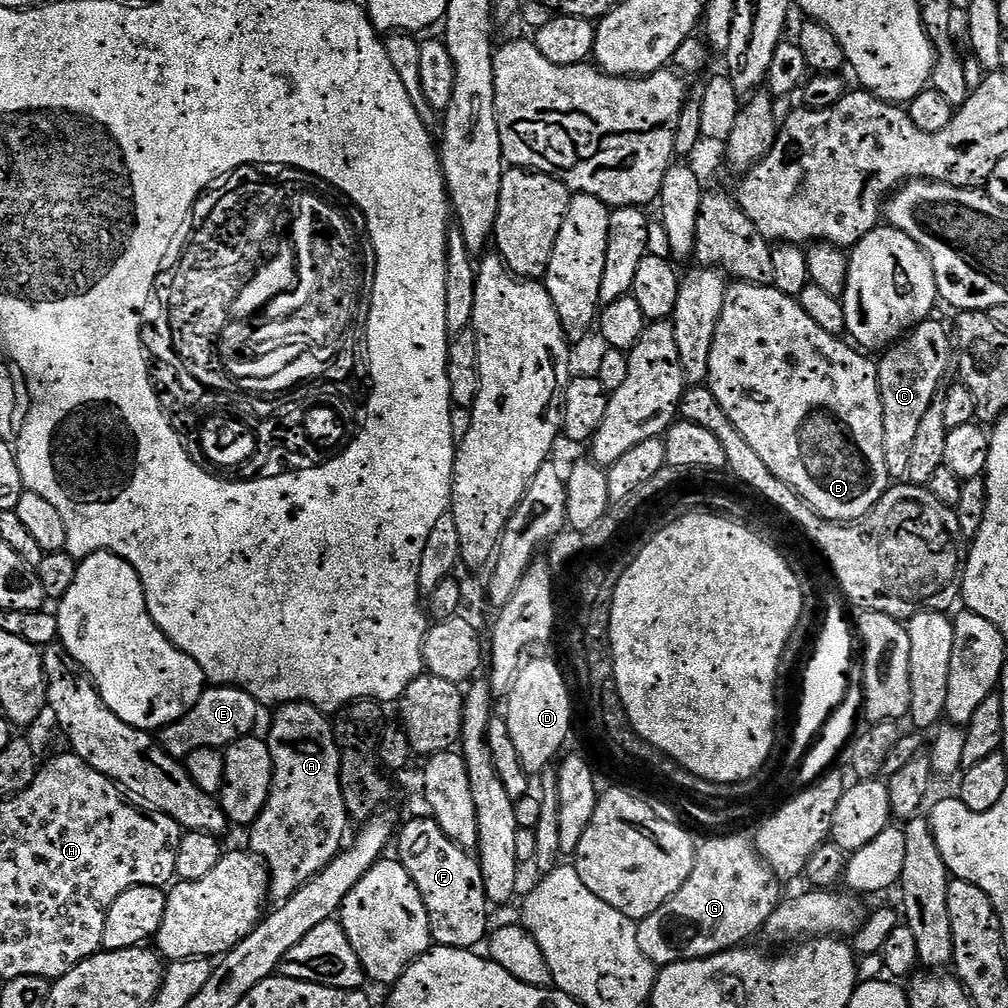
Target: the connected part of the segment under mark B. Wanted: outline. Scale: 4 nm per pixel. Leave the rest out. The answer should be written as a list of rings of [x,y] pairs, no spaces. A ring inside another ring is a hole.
[[[736,282],[733,283],[724,294],[722,318],[718,318],[718,330],[714,330],[714,346],[710,346],[710,370],[708,371],[708,378],[706,381],[706,386],[714,394],[714,398],[718,398],[718,406],[722,406],[726,418],[730,418],[730,422],[734,422],[734,430],[738,430],[738,434],[742,434],[742,438],[746,438],[750,450],[754,450],[754,454],[758,454],[758,458],[762,458],[762,462],[766,462],[766,466],[770,466],[770,474],[774,474],[779,480],[786,482],[786,486],[790,486],[794,489],[797,496],[799,496],[804,503],[810,505],[823,520],[830,520],[833,522],[855,522],[857,520],[863,520],[864,517],[867,516],[868,511],[884,497],[884,493],[887,492],[890,487],[890,477],[886,470],[886,454],[882,454],[882,398],[880,397],[880,387],[878,386],[878,378],[876,377],[877,365],[873,363],[873,361],[871,364],[866,357],[859,356],[859,354],[864,354],[857,351],[851,343],[848,343],[848,345],[843,344],[844,342],[845,341],[841,339],[841,337],[826,334],[826,330],[822,330],[822,328],[810,318],[810,314],[806,314],[806,310],[802,310],[799,299],[786,296],[777,288],[771,286]]]

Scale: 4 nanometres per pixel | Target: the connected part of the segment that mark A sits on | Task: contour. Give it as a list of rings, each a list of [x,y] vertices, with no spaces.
[[[286,704],[277,712],[280,713],[273,718],[272,729],[266,733],[272,759],[272,789],[262,814],[250,825],[250,852],[262,861],[263,867],[264,864],[268,867],[266,880],[270,885],[271,899],[273,896],[276,902],[283,902],[289,900],[310,878],[320,873],[335,856],[340,855],[345,843],[344,831],[350,825],[350,817],[340,789],[342,748],[341,745],[336,745],[338,737],[333,721],[309,704]]]

